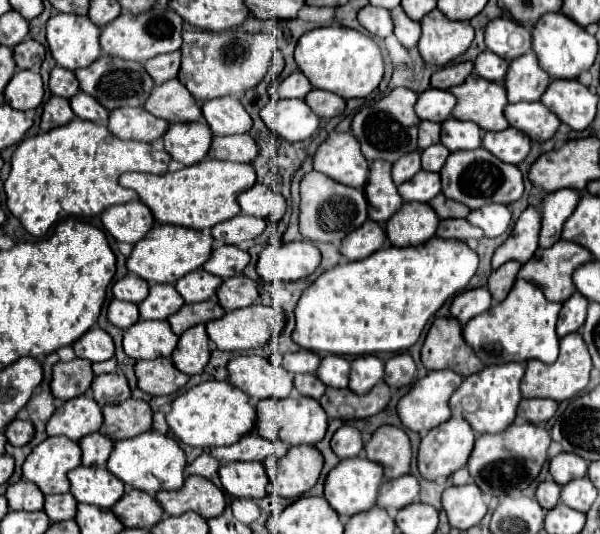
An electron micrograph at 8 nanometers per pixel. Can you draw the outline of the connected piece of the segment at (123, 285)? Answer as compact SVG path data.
M133 274L121 278L113 284L113 296L117 300L127 300L127 302L141 304L141 300L145 300L147 294L149 294L149 284L143 278L133 276Z

